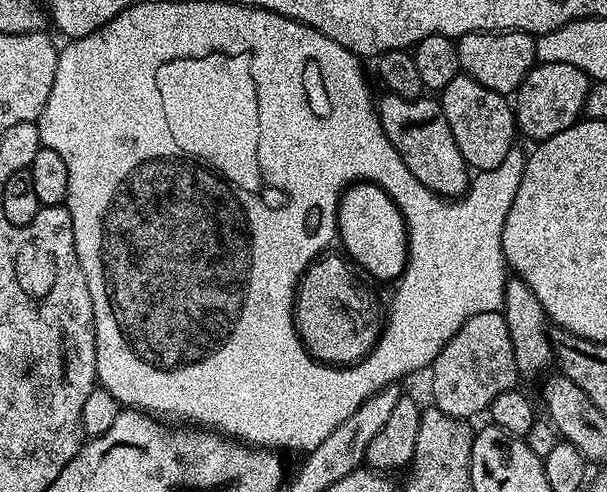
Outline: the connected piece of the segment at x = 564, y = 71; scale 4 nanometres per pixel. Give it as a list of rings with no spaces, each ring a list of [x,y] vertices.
[[[537,63],[526,74],[522,86],[514,94],[514,115],[521,137],[529,136],[532,142],[548,140],[554,134],[562,134],[584,116],[584,103],[590,87],[590,76],[580,64]]]

